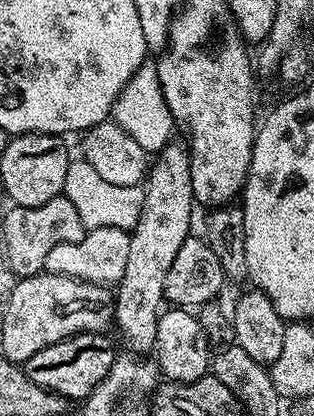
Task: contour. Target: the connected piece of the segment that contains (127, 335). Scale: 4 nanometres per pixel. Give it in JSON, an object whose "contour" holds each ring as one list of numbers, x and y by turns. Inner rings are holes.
{"contour":[[170,141,154,156,145,178,143,205,137,225,130,232,129,257,125,273,113,291,114,326,119,326,123,339,135,353,151,353,155,349,157,321,164,306,165,283,177,251,192,234,191,214,197,210,193,197,193,177,189,173,191,152,186,142]]}

